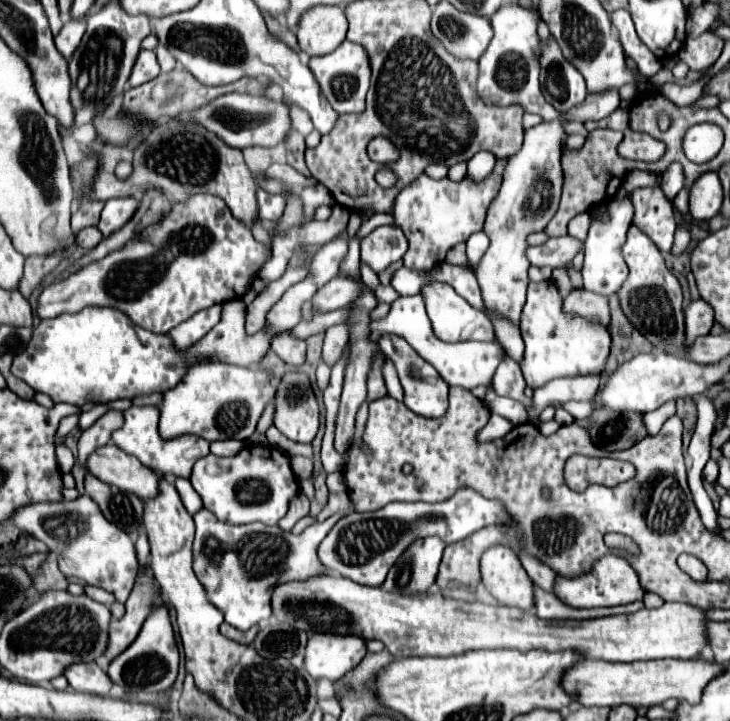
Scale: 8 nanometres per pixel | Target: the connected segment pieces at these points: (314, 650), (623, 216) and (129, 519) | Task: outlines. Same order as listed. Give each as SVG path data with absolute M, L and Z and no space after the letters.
M314 635L308 639L304 665L314 679L340 681L364 655L364 641L354 635Z
M616 197L608 203L608 219L592 221L588 239L584 241L586 257L584 257L584 265L582 265L582 277L584 277L586 291L610 297L610 295L616 295L620 291L620 287L624 285L624 281L628 277L628 267L622 259L620 247L626 241L626 233L628 233L628 227L632 225L632 217L634 217L634 207L632 207L630 199Z
M86 475L86 493L98 503L104 517L126 531L128 535L136 535L142 517L144 517L144 503L130 493L122 493L118 487L110 487L96 479L94 475Z

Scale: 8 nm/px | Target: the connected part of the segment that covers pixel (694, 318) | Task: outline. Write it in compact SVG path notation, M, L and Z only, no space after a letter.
M692 301L688 309L684 309L684 323L686 323L686 339L684 339L684 351L690 349L690 345L696 341L696 337L710 333L710 327L714 323L714 311L706 307L706 303Z

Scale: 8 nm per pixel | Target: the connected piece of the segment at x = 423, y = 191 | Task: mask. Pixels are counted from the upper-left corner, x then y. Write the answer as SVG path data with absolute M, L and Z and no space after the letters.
M496 163L490 179L484 179L482 183L472 183L470 179L454 183L448 177L434 181L422 173L422 177L412 183L412 187L406 187L398 195L398 203L394 205L394 219L410 243L404 255L406 267L432 269L434 265L444 261L450 247L464 243L472 233L484 227L486 209L500 189L504 165L506 163Z

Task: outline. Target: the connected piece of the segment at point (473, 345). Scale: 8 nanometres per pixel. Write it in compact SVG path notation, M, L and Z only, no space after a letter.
M414 295L414 297L400 297L392 303L390 313L384 319L374 319L370 321L370 329L368 329L368 339L372 343L378 343L382 335L402 335L416 351L418 355L422 355L428 363L432 363L438 373L442 375L442 379L450 385L450 387L462 387L466 391L472 391L478 385L486 385L496 367L498 367L498 359L502 357L502 349L496 343L478 343L478 341L466 341L466 343L444 343L440 341L430 325L430 319L426 315L426 307L424 307L424 297L422 295Z

